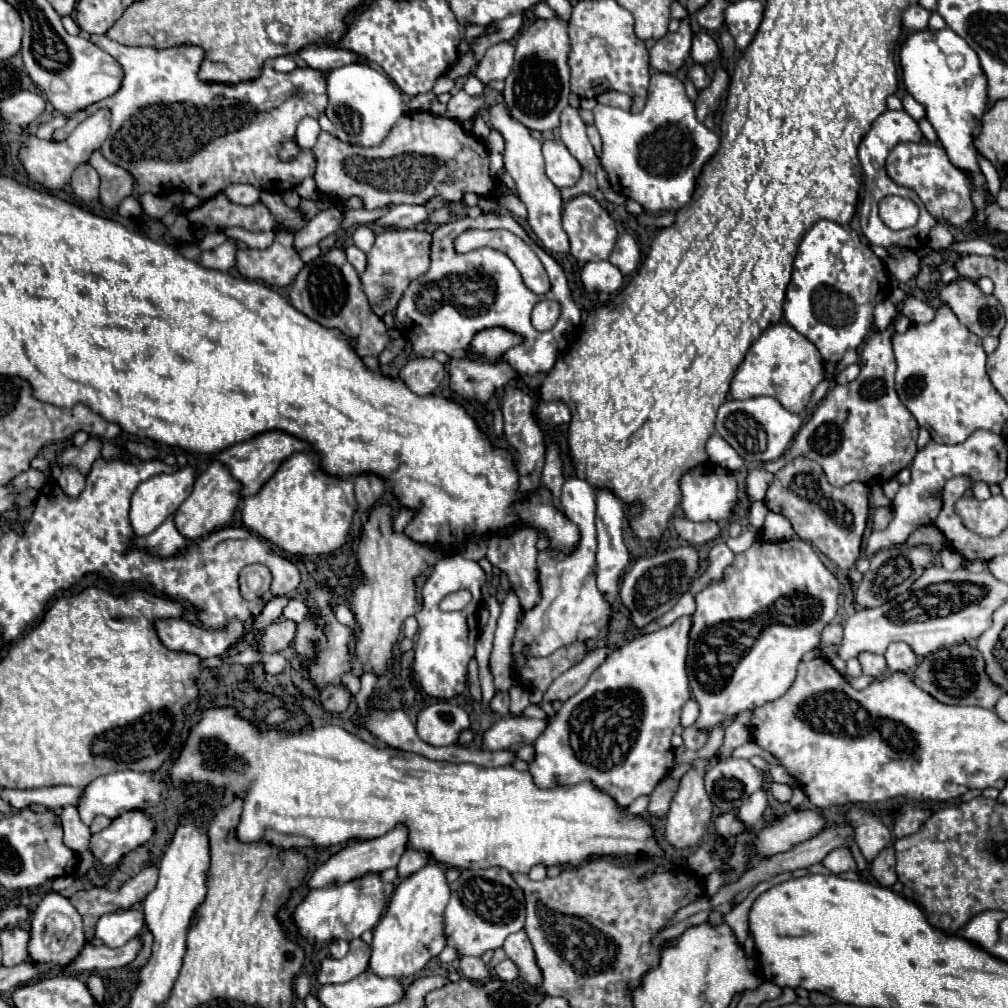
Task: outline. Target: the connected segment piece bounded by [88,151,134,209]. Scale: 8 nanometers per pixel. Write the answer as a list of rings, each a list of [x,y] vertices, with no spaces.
[[[94,151],[88,161],[100,175],[100,203],[110,209],[118,209],[120,203],[132,193],[134,179],[130,171],[124,171],[122,167],[116,167],[114,163],[108,163],[100,151]]]

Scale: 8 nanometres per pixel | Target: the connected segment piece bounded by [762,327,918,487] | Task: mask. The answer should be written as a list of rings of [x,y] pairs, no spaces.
[[[888,327],[886,331],[874,333],[866,341],[860,355],[860,375],[848,385],[836,385],[830,389],[804,427],[798,431],[788,453],[772,463],[762,463],[762,469],[776,473],[794,457],[804,455],[824,469],[834,487],[844,487],[852,481],[872,487],[884,485],[886,481],[894,479],[900,469],[912,463],[918,451],[918,423],[902,405],[894,389],[896,361],[890,343],[892,333],[894,329]]]

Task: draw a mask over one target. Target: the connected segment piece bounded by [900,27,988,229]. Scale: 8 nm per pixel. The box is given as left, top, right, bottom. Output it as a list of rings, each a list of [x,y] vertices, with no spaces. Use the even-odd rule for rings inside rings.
[[[950,27],[940,31],[922,29],[910,33],[900,47],[900,65],[902,65],[902,79],[906,91],[926,109],[926,117],[938,133],[942,147],[946,149],[950,161],[972,173],[974,179],[974,193],[972,201],[976,207],[974,225],[984,229],[984,209],[986,209],[986,179],[978,167],[978,155],[972,145],[974,137],[980,133],[980,121],[988,107],[988,83],[986,75],[980,67],[976,51]]]

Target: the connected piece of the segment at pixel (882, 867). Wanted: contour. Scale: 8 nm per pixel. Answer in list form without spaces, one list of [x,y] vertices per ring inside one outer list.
[[[886,847],[884,851],[880,851],[874,861],[870,863],[870,871],[874,875],[874,879],[882,885],[882,887],[892,887],[896,883],[896,859],[894,859],[894,849]]]

